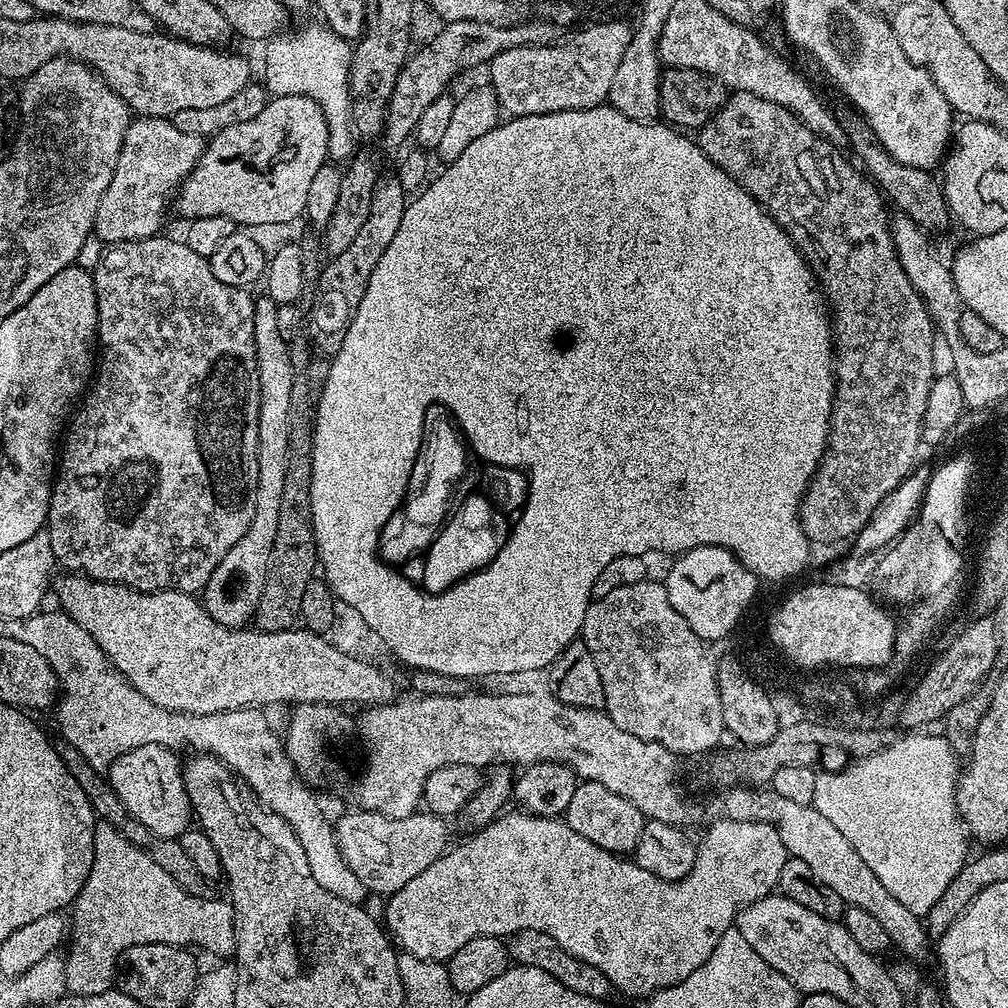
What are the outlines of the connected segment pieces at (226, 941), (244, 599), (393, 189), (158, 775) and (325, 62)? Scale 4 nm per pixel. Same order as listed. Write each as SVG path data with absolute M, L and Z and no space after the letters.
M100 822L96 825L96 833L92 839L94 862L90 866L90 874L76 895L71 905L72 920L70 916L70 943L66 948L65 960L65 986L73 996L93 996L109 991L113 987L112 975L117 975L118 961L123 957L124 951L130 946L139 944L179 944L193 946L197 944L216 956L231 957L236 951L234 938L234 918L232 905L224 904L217 898L203 900L184 892L158 862L154 862L148 853L134 846L120 832L115 824Z
M260 294L256 305L250 308L250 327L254 338L256 365L258 366L258 382L260 383L260 401L258 402L258 494L254 506L254 518L250 518L250 526L234 546L226 553L226 558L218 562L218 570L210 574L210 582L206 582L202 593L202 603L205 610L218 622L227 628L243 628L253 619L258 598L261 597L263 582L266 581L267 563L270 562L274 547L274 536L278 523L278 509L281 507L282 488L285 485L288 447L290 446L290 392L294 387L297 366L292 365L293 349L282 338L278 330L278 310L276 304L267 294Z
M385 175L376 184L374 202L370 206L370 218L366 218L362 231L354 237L354 242L350 242L350 246L346 246L346 250L342 250L342 254L331 257L321 267L320 280L317 281L317 294L310 311L312 328L316 331L312 340L321 353L334 354L342 346L344 331L350 326L362 302L362 294L366 294L370 274L374 274L374 266L378 266L378 258L386 254L386 246L390 246L394 234L398 234L398 226L402 226L405 207L406 191L403 186L395 175Z
M161 744L138 746L122 753L106 771L110 791L120 800L120 805L133 820L142 822L146 830L162 838L177 839L189 831L193 823L192 802L186 792L182 764L176 761L177 753Z
M323 22L292 31L277 34L263 45L265 68L262 83L273 97L305 96L318 102L328 123L329 157L337 165L347 165L358 148L352 119L352 91L348 85L353 45L334 34L334 30Z

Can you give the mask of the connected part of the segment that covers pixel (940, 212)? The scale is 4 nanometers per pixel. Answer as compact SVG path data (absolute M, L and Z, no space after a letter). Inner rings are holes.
M844 106L844 109L839 109L838 119L841 128L844 129L847 144L849 143L860 155L859 163L866 169L867 175L876 181L876 187L891 203L893 200L900 207L899 211L903 215L908 216L925 230L944 228L948 220L950 224L950 213L944 197L943 183L937 177L935 180L929 169L915 168L900 162L894 154L886 150L886 146L882 146L882 142L874 134L872 127L864 121L864 117L851 107Z

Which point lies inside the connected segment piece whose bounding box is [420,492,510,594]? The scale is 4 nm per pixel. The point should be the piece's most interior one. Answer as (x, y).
(471, 537)

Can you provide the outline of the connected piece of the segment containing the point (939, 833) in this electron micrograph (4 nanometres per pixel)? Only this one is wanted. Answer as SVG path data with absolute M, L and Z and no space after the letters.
M924 730L903 733L904 736L893 739L881 751L865 753L863 756L857 757L845 765L843 771L821 771L814 782L814 798L812 799L815 808L822 814L826 814L826 818L830 818L830 822L834 822L834 826L838 826L838 830L846 838L846 842L850 842L850 846L854 846L854 850L858 850L862 862L866 862L866 866L870 866L870 870L878 877L878 882L882 882L882 886L886 886L886 890L890 890L890 894L894 894L894 898L898 898L898 902L902 902L902 906L906 906L917 914L927 914L930 906L934 906L934 902L938 902L938 898L942 898L942 894L946 894L946 886L950 886L954 874L958 874L958 870L969 855L966 829L960 818L960 812L956 809L957 755L942 734L926 733L927 731Z

